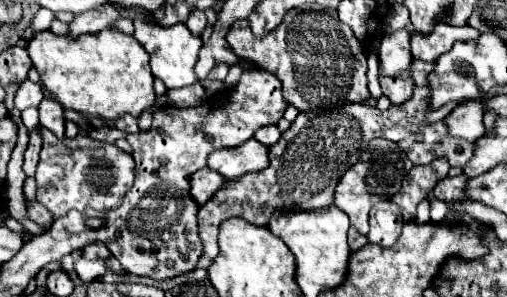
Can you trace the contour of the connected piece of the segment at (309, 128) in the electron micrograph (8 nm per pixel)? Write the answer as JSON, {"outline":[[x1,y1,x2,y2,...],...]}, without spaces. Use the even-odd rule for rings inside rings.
{"outline":[[415,87,413,95,409,101,405,101,403,105,391,105,387,111,381,111,373,105,365,105,365,103,351,103,341,107,341,113,337,111,307,111,307,113,299,113,297,119,291,123,291,127,281,133,281,139,275,145,269,145,269,167,257,173,247,173,243,177,237,179,227,179,225,187,219,189,219,193,215,193,215,197,211,197,205,205,199,207,197,211,197,221,199,221,199,237,203,241,203,255,197,261,197,267,209,267,215,259,215,255,219,253,219,245,217,245,217,235,219,235,219,225,225,219,231,217,241,217,249,223,261,225,265,227,273,215,273,211,299,211,297,207,287,207,287,203,307,203,309,207,329,207,333,203,333,195,335,195,335,187,339,183,339,179,343,177,343,173,355,165,355,161,359,161,359,151,367,149,369,141,375,137,383,137,387,133,387,139,391,141,401,141,407,135,413,135,419,131,419,127,441,121,455,105,447,105,447,109,437,109,437,111,429,111,427,109,427,87]]}

